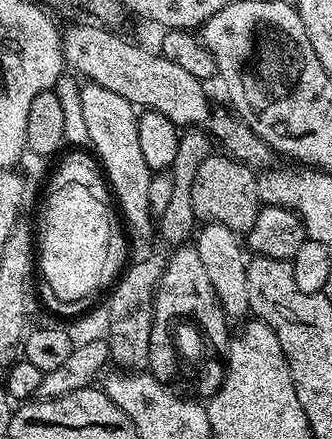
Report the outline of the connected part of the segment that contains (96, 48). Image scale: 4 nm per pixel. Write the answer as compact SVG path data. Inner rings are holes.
M75 23L62 32L63 61L76 76L101 85L135 104L136 108L156 111L180 129L195 129L211 115L204 84L193 73L173 65L161 53L146 51L135 43L115 35L114 30L91 23Z

